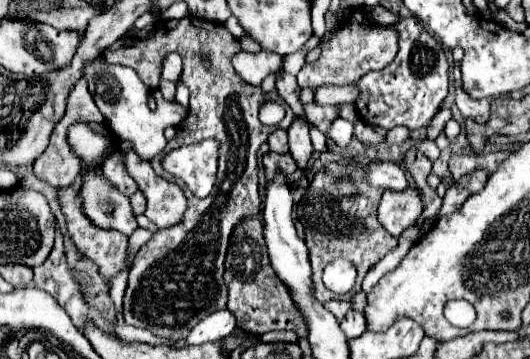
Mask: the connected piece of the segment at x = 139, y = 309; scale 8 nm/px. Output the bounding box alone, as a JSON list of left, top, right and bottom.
[104,16,282,340]

